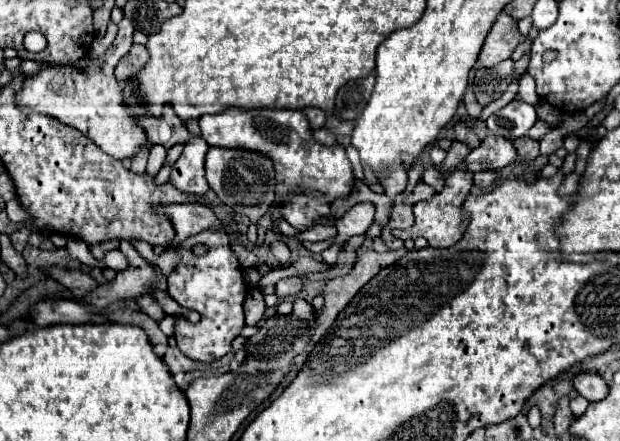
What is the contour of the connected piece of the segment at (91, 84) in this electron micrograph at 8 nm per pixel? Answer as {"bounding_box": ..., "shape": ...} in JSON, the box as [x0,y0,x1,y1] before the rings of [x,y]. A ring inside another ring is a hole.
{"bounding_box":[17,17,147,159],"shape":[[[123,17],[119,23],[117,37],[105,57],[91,59],[89,69],[85,73],[75,71],[71,65],[59,67],[59,65],[49,63],[47,67],[41,69],[39,75],[25,79],[21,93],[17,93],[17,103],[21,103],[21,107],[29,107],[37,113],[57,117],[61,123],[79,129],[81,133],[89,135],[89,139],[93,139],[105,153],[113,155],[115,159],[133,157],[137,153],[137,149],[143,143],[147,143],[147,139],[145,139],[145,133],[141,131],[141,127],[137,127],[137,123],[133,123],[133,115],[129,115],[129,111],[125,111],[125,103],[121,103],[121,83],[113,75],[115,65],[119,63],[119,59],[123,55],[129,53],[129,49],[133,45],[133,31],[135,29],[133,29],[131,19]]]}

